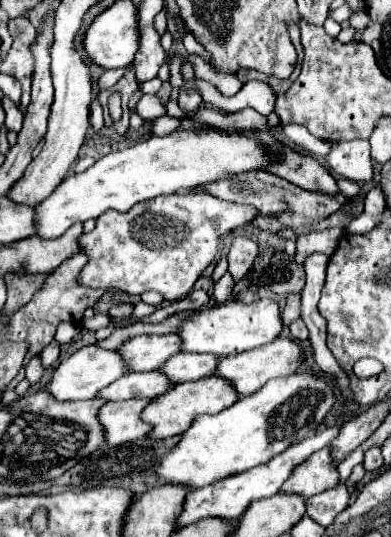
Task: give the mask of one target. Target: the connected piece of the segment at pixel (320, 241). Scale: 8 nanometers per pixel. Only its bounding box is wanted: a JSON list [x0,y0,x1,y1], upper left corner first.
[296,228,342,264]

